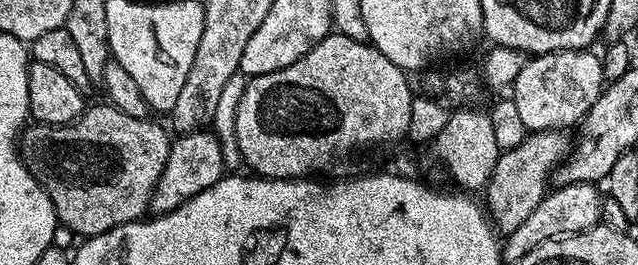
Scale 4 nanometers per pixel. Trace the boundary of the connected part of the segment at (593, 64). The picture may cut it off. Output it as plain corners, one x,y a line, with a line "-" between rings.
556,50
554,54
530,57
511,87
511,99
526,131
565,130
576,127
595,104
606,81
602,59
584,50

